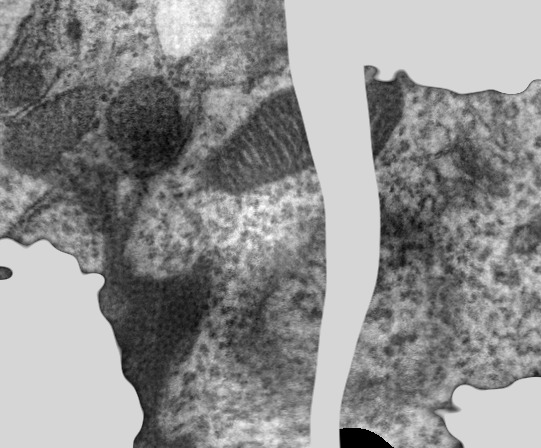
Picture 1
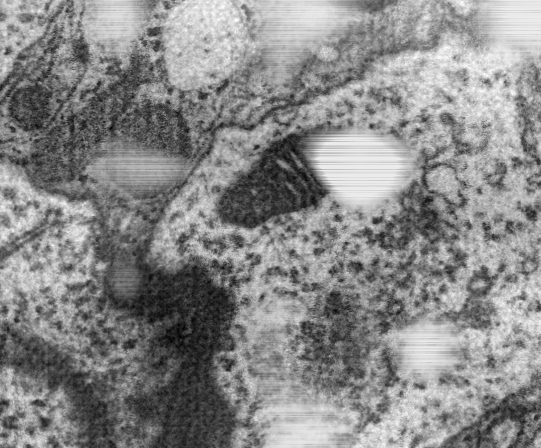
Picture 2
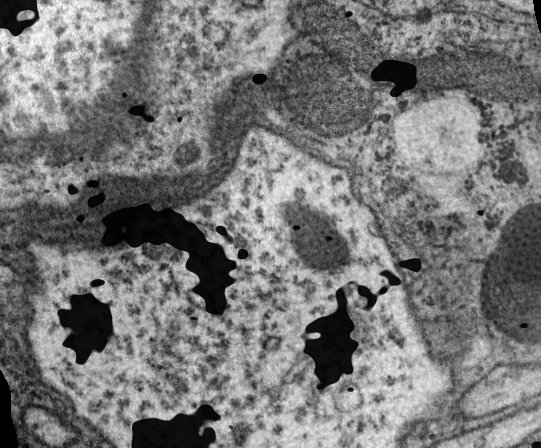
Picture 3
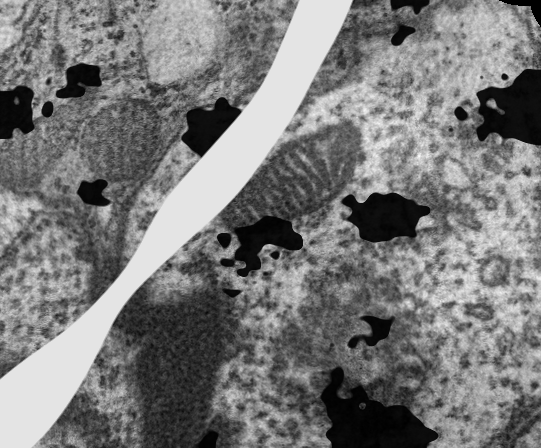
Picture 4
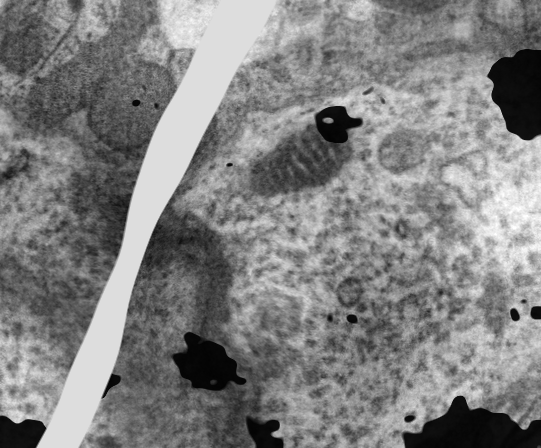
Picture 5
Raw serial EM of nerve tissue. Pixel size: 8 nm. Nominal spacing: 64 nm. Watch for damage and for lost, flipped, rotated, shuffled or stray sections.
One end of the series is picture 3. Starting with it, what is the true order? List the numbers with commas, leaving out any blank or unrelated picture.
3, 5, 2, 4, 1

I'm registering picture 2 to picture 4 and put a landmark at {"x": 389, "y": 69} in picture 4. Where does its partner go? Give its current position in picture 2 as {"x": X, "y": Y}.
{"x": 384, "y": 69}

